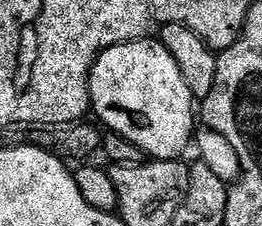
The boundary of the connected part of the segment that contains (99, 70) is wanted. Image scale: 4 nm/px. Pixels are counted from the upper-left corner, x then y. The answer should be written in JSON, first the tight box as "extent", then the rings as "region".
{"extent":[89,40,199,161],"region":[[[160,40],[128,41],[104,49],[89,73],[89,100],[95,117],[97,113],[96,120],[108,132],[123,135],[131,143],[138,145],[150,158],[175,161],[184,158],[184,153],[194,144],[195,130],[198,128],[196,125],[199,125],[195,98],[187,79],[183,79],[179,63],[175,63],[171,51],[167,51],[167,47],[162,45]]]}

